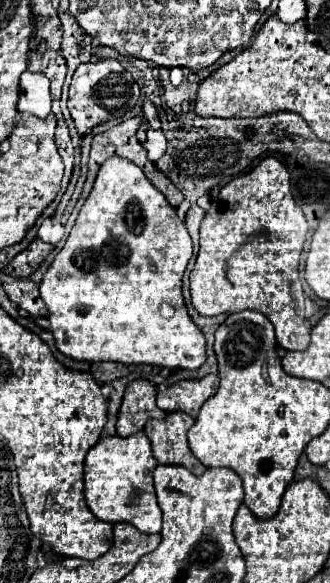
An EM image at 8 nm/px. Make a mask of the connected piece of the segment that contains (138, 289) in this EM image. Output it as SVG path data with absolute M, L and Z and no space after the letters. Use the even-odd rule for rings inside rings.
M111 157L107 159L99 173L97 173L97 179L95 179L95 185L89 193L89 197L85 199L81 211L79 211L79 217L63 245L63 249L57 253L55 261L51 263L51 267L47 269L43 281L41 281L41 299L45 301L47 309L49 309L49 329L55 337L55 345L57 349L67 355L67 357L73 357L73 359L79 359L79 361L119 361L119 363L125 363L125 365L131 365L131 363L147 363L147 365L159 365L159 367L181 367L181 369L199 369L203 363L205 363L205 337L203 333L199 331L199 327L191 321L189 313L187 313L187 307L185 307L185 301L183 301L183 295L181 295L181 277L185 273L185 267L189 263L193 255L193 245L191 245L191 237L189 237L189 231L185 227L185 223L177 217L175 209L169 205L169 201L165 199L165 195L155 189L155 185L143 175L143 171L131 163L131 161L125 161L121 157ZM163 305L169 305L171 307L171 313L163 313L161 307Z

